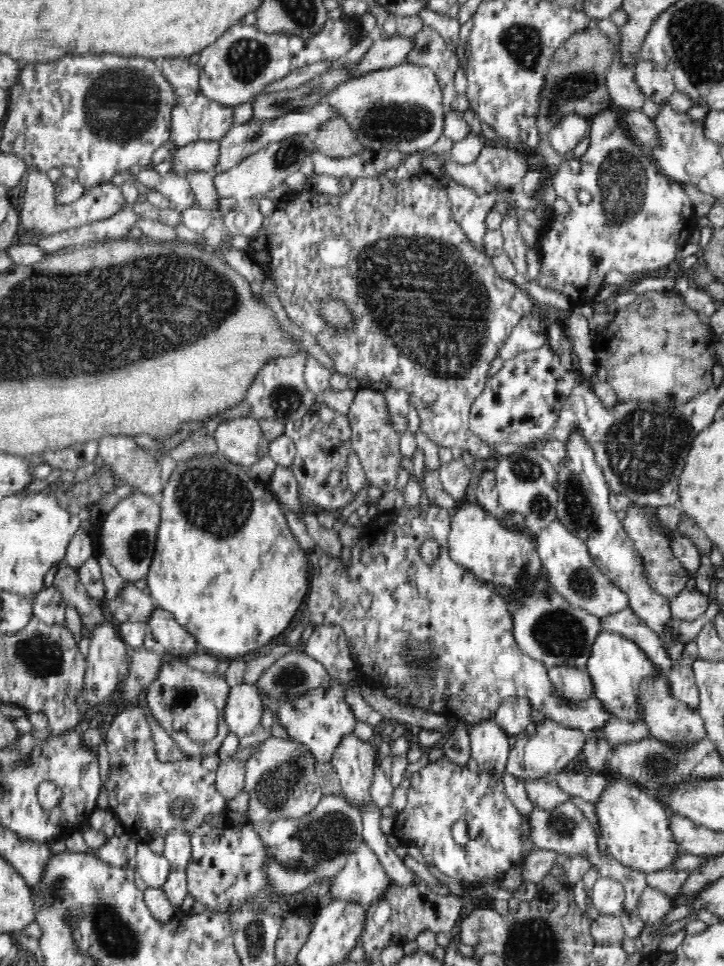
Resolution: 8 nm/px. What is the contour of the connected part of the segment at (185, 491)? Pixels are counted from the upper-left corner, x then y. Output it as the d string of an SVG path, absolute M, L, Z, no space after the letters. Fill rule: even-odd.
M222 454L194 456L187 462L176 462L166 486L162 487L160 492L159 518L160 526L156 532L156 548L154 548L154 556L152 556L152 562L146 576L148 581L147 592L155 607L172 613L176 621L194 636L197 644L202 645L210 655L217 659L222 657L242 658L256 648L260 649L268 645L273 638L279 636L290 626L294 614L299 611L304 596L308 595L308 587L311 583L310 564L304 550L293 534L293 530L290 529L286 513L283 512L281 503L274 495L270 484L252 478L246 472L244 465L226 459Z

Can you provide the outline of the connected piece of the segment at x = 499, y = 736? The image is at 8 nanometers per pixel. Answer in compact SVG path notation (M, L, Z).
M495 719L481 720L470 725L471 756L476 760L479 771L502 777L510 752L508 738Z

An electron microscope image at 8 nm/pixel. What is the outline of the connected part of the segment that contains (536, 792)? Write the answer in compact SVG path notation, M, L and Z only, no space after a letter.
M525 779L526 792L533 807L552 810L571 801L572 795L556 788L556 784L552 779Z

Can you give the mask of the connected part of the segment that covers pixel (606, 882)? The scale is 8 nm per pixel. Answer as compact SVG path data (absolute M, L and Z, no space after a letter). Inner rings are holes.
M598 876L592 889L593 906L602 915L619 915L625 901L624 885L610 877Z

